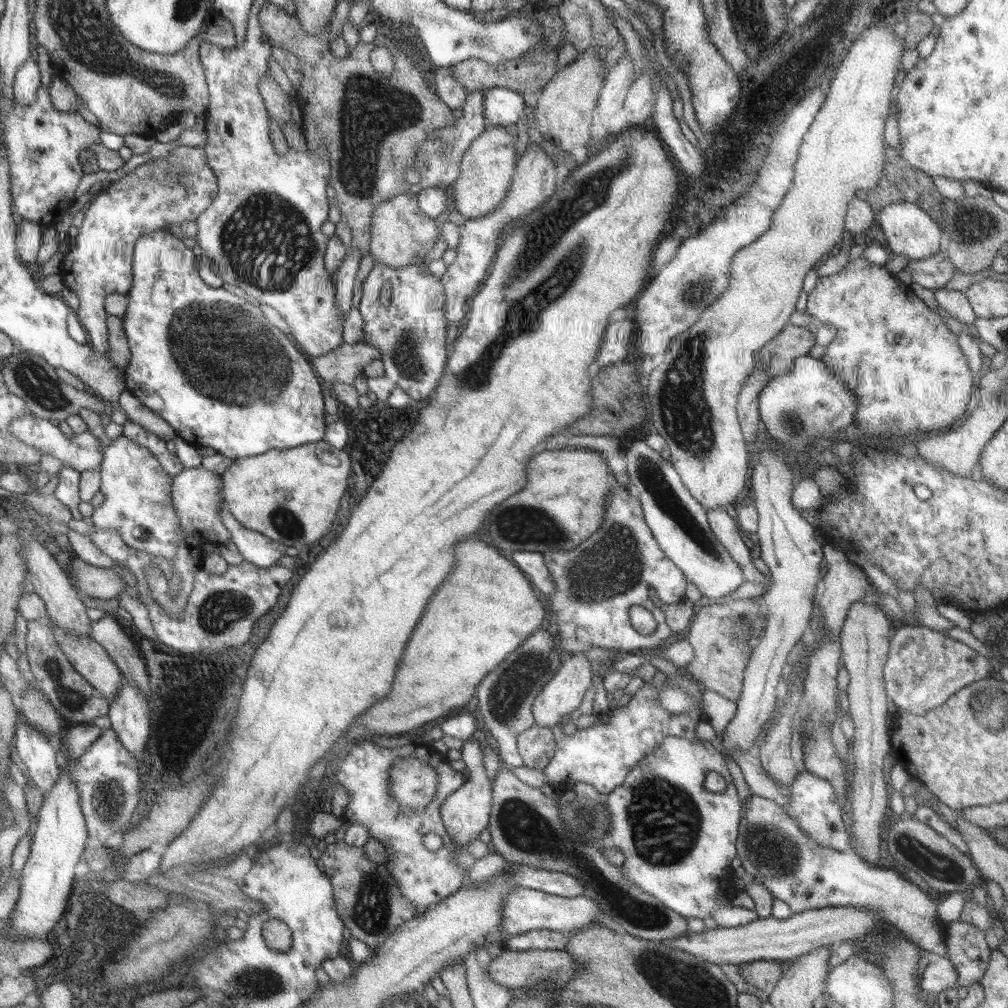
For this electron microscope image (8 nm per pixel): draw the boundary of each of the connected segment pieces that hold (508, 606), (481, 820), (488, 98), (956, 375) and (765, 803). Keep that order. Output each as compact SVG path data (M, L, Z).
M467 540L457 544L457 560L461 564L457 564L453 580L437 592L437 600L429 604L421 628L409 640L409 652L405 652L405 660L397 668L393 696L389 700L383 698L381 704L373 704L361 716L361 726L367 728L365 734L391 736L415 730L443 712L447 714L453 708L465 706L487 674L539 630L547 610L509 556L503 558L495 548Z
M471 738L467 742L463 742L461 746L461 762L465 764L465 768L469 770L469 778L467 782L453 792L439 808L441 820L445 824L445 830L449 832L449 838L453 840L455 852L453 852L453 862L457 868L461 868L465 872L465 876L469 876L471 866L477 862L469 852L467 852L467 844L475 838L479 838L479 832L485 830L489 826L489 818L491 818L491 804L493 804L493 782L487 780L485 772L483 772L483 740Z
M487 88L483 90L483 116L487 126L519 126L525 120L523 96L507 88Z
M859 256L841 272L819 278L817 288L807 294L805 312L819 324L829 324L837 330L835 338L821 356L821 364L825 364L825 368L831 370L831 374L839 378L841 384L857 398L853 412L857 436L889 438L889 432L893 436L903 436L909 432L909 436L915 438L921 434L927 436L949 432L963 420L971 388L977 384L977 378L969 370L965 354L957 346L957 336L949 332L937 312L919 300L911 288L899 284L893 274L887 274L883 266L871 264Z
M761 796L747 798L741 808L735 850L741 868L745 868L747 880L753 878L753 882L761 884L773 900L789 904L791 914L831 906L869 910L881 920L881 924L895 926L921 950L945 956L945 932L949 924L939 920L937 904L927 898L917 880L903 880L893 864L869 866L857 858L853 850L837 852L815 844L815 840L811 840L811 836L803 832L777 802Z

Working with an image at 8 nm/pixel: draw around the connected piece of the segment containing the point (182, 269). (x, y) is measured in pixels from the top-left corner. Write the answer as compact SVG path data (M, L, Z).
M157 230L137 240L137 284L133 284L133 292L127 292L129 304L121 318L131 350L123 378L125 392L165 420L175 436L189 446L211 448L227 460L323 442L327 432L323 422L325 408L319 380L309 362L291 346L287 334L265 322L263 314L253 312L249 328L249 304L245 298L233 296L223 288L211 288L197 276L197 268L199 262L193 258L193 252L173 238L169 230Z

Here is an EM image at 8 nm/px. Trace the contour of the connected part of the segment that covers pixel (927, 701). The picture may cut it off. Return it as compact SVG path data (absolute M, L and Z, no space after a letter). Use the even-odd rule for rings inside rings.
M895 626L889 640L889 656L883 666L885 694L897 710L911 714L925 714L937 706L943 706L949 696L969 686L971 682L985 680L989 662L971 650L969 646L943 636L923 626Z

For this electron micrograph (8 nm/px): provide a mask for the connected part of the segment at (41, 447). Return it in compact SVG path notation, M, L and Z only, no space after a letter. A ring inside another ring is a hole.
M19 416L17 420L11 420L11 424L7 426L7 432L13 438L17 438L19 442L37 448L41 454L49 454L49 456L59 458L65 468L73 468L77 472L91 472L91 470L99 468L101 458L105 454L95 430L89 430L89 432L83 432L83 434L77 434L77 436L73 434L73 438L69 440L61 434L59 426L53 426L47 420L41 420L41 418L35 418L35 416Z

